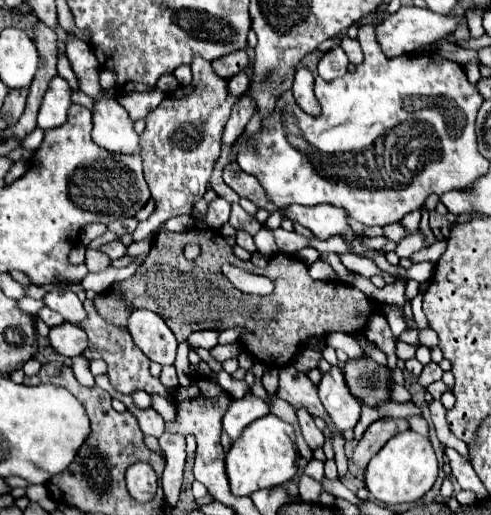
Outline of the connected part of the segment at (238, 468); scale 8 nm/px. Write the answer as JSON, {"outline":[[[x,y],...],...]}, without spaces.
{"outline":[[[267,414],[251,422],[237,442],[231,444],[231,450],[225,456],[225,470],[229,478],[231,492],[235,496],[249,496],[261,488],[273,488],[289,482],[297,474],[297,446],[295,430],[291,424],[283,422],[275,414]]]}

